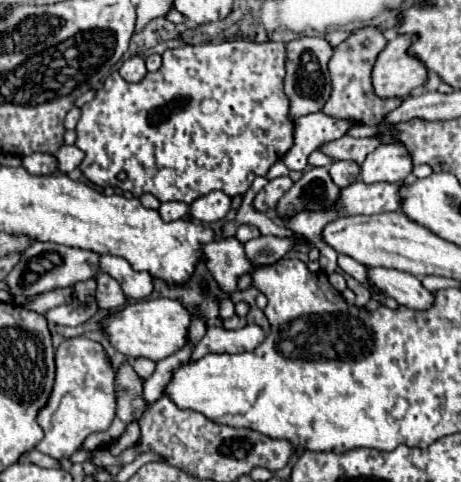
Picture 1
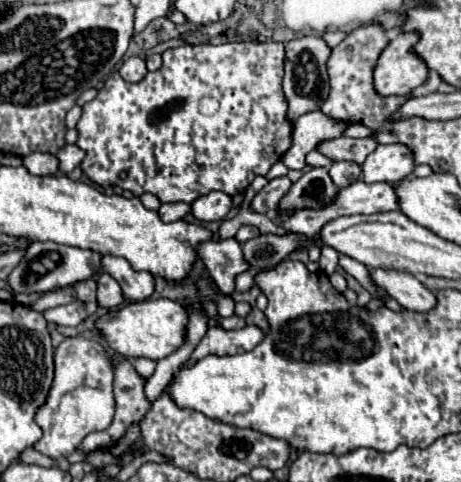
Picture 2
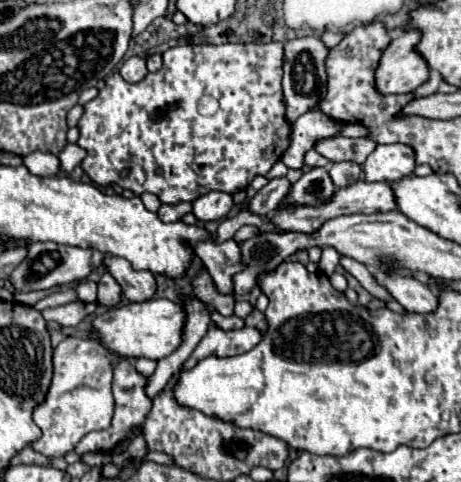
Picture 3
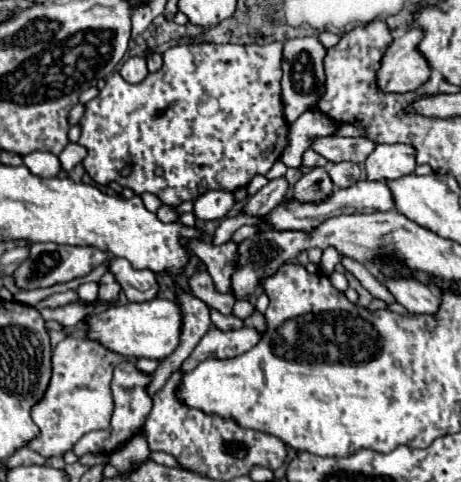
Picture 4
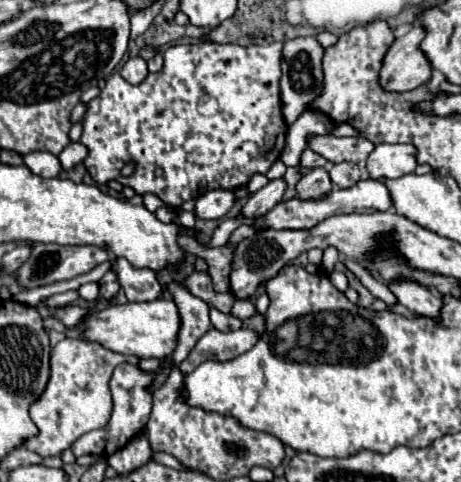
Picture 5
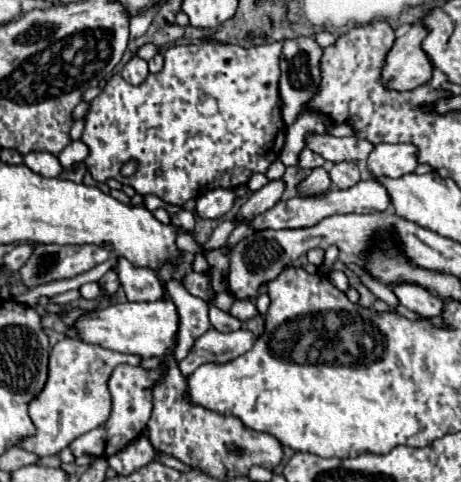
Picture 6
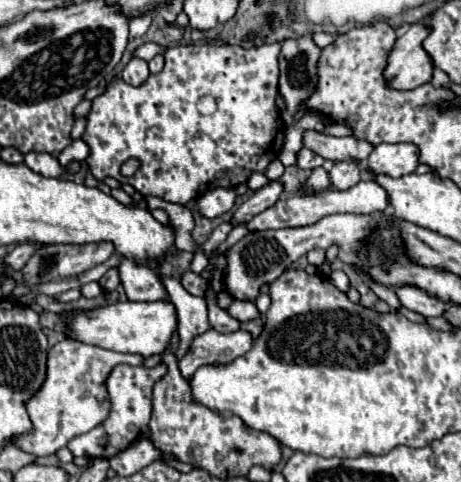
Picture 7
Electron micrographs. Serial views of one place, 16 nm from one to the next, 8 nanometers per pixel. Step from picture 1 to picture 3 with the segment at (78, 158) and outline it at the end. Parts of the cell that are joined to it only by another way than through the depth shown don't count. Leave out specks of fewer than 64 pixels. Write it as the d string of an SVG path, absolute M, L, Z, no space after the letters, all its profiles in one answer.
M66 144L60 152L58 152L58 160L60 160L60 170L70 174L82 160L84 160L86 152L78 146L78 144Z

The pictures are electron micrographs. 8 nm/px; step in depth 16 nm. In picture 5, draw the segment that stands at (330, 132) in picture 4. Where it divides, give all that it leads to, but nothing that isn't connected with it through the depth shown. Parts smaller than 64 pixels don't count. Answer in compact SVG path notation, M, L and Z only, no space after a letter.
M318 110L304 112L294 124L288 128L288 144L280 156L286 166L300 166L302 152L310 146L310 138L328 136L334 130L334 122Z

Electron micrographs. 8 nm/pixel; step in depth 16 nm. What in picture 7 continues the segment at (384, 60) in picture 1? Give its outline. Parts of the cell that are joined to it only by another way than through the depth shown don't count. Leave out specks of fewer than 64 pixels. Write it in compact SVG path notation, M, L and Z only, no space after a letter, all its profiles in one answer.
M416 22L416 24L410 26L410 30L404 36L400 36L396 40L394 48L388 54L388 64L384 68L384 82L386 82L388 88L394 88L394 90L414 90L414 88L430 82L434 66L432 66L430 56L422 48L422 40L426 36L428 36L428 28L422 22Z

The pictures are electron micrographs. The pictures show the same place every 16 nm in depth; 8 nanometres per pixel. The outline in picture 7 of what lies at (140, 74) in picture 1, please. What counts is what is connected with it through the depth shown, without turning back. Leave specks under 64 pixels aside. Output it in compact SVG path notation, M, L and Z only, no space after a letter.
M132 58L122 70L122 78L132 86L140 86L148 78L148 74L148 64L140 58Z

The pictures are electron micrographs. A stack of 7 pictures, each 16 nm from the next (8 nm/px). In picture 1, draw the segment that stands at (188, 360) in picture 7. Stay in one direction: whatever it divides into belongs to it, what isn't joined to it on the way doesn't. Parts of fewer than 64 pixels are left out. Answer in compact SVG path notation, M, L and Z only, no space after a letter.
M248 324L240 330L226 330L226 328L208 328L204 338L196 344L192 352L192 360L198 360L200 356L208 352L246 352L254 350L264 342L264 330L258 324Z

